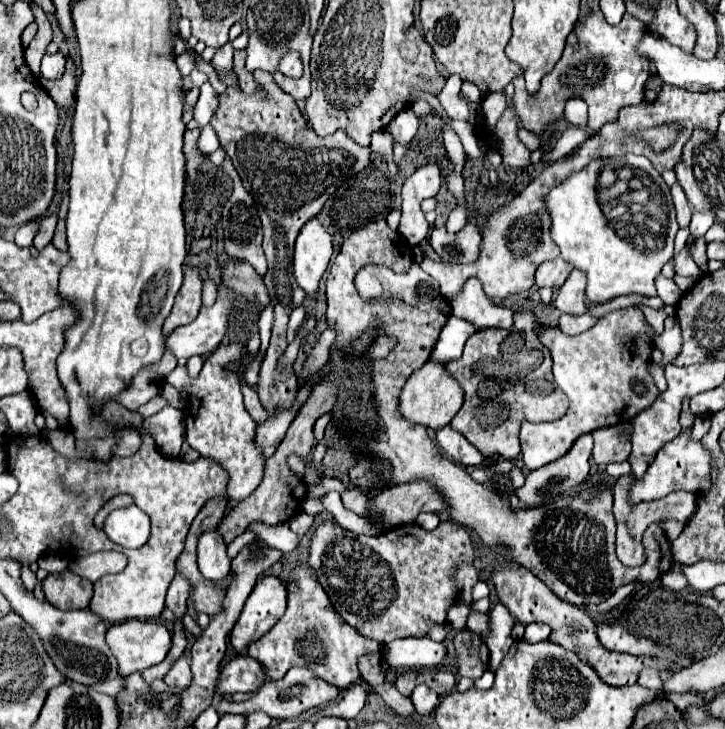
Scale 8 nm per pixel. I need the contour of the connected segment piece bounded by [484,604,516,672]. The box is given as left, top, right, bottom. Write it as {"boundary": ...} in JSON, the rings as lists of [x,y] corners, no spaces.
{"boundary":[[[496,604],[490,610],[490,632],[486,634],[486,644],[490,648],[490,670],[494,672],[502,658],[506,656],[508,648],[514,644],[512,640],[512,626],[514,626],[514,616],[508,612],[504,604]]]}

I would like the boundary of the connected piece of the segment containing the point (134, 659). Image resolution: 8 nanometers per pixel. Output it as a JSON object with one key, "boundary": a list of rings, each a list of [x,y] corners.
{"boundary":[[[126,620],[126,622],[110,626],[110,630],[106,632],[106,642],[118,660],[120,676],[130,676],[132,672],[144,672],[146,668],[160,664],[172,646],[172,634],[168,632],[164,624]]]}

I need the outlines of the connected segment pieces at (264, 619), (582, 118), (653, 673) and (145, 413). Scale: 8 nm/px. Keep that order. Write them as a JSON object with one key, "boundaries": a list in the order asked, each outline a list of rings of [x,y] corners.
{"boundaries":[[[[262,576],[252,594],[248,596],[244,610],[230,632],[230,644],[238,654],[246,654],[248,646],[266,634],[284,616],[288,584],[278,576]]],[[[572,98],[566,102],[566,110],[564,110],[564,118],[566,122],[574,124],[574,126],[586,126],[586,104],[580,98]]],[[[644,668],[644,670],[640,672],[640,676],[638,676],[638,682],[640,682],[640,686],[644,686],[644,688],[662,691],[663,682],[660,680],[660,672],[658,672],[658,670]]],[[[161,395],[154,397],[148,403],[144,404],[144,406],[140,407],[140,415],[144,418],[152,416],[162,410],[165,406],[168,406],[168,400],[166,400]]]]}

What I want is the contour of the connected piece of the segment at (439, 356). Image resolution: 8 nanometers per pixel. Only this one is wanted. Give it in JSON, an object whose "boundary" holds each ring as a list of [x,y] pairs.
{"boundary":[[[450,316],[446,326],[442,328],[440,332],[440,338],[430,354],[430,360],[434,362],[450,362],[450,360],[456,360],[460,358],[462,354],[462,348],[464,348],[464,342],[476,332],[476,326],[468,320],[462,320],[458,316]]]}

